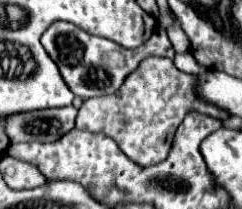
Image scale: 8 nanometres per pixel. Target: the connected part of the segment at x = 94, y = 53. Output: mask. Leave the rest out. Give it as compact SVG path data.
M55 22L51 24L45 34L41 36L41 42L47 50L47 54L53 58L53 62L59 66L59 72L69 86L69 90L87 100L93 96L105 96L105 94L115 94L121 84L125 82L125 76L129 76L137 64L141 64L149 56L167 56L173 58L175 50L167 38L167 32L163 28L157 28L157 32L147 40L147 44L135 48L135 50L125 50L117 42L111 42L101 36L93 36L81 28L77 28L71 22Z

